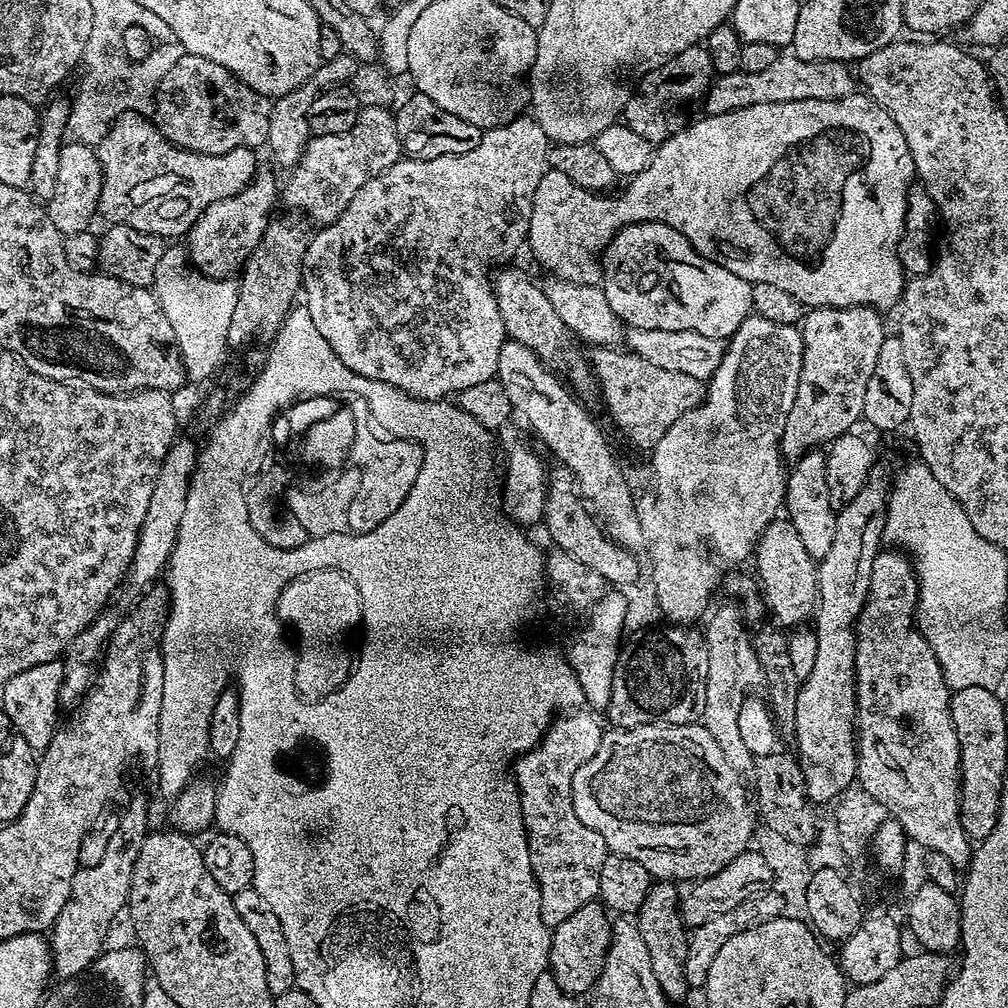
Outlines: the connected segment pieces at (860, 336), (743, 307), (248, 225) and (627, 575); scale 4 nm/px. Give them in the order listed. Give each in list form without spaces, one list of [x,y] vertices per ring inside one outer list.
[[[866,304],[849,308],[812,308],[802,321],[804,353],[802,370],[798,374],[798,394],[794,394],[794,406],[786,414],[786,426],[780,439],[780,455],[785,461],[801,460],[813,450],[823,449],[840,436],[849,435],[856,423],[861,423],[866,402],[866,382],[874,374],[878,362],[878,350],[886,335],[884,320],[879,311]]]
[[[654,222],[621,228],[608,243],[602,257],[602,287],[606,302],[610,302],[610,310],[614,310],[628,328],[690,330],[694,334],[706,334],[706,338],[727,341],[752,312],[752,285],[748,281],[698,254],[698,250],[694,250],[691,242],[678,234],[678,230]]]
[[[264,170],[257,171],[246,190],[206,206],[186,237],[186,255],[191,267],[200,275],[213,278],[228,278],[239,273],[268,228],[271,208],[272,176]]]
[[[563,466],[553,467],[548,473],[548,493],[544,498],[542,524],[548,527],[552,535],[551,543],[578,559],[593,577],[601,581],[609,580],[612,586],[632,584],[639,578],[640,564],[632,557],[635,555],[609,538],[596,517],[588,511],[571,472]]]

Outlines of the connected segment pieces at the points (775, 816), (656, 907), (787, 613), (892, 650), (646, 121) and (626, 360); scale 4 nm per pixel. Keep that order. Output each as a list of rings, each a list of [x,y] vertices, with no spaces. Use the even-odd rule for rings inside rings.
[[[776,724],[772,725],[772,746],[768,752],[751,752],[754,759],[754,770],[751,775],[756,779],[754,784],[754,802],[761,823],[766,825],[786,840],[803,848],[809,847],[816,839],[815,807],[805,790],[803,765],[791,747],[780,737]]]
[[[656,882],[649,888],[642,902],[640,911],[635,913],[636,929],[642,934],[642,942],[646,942],[646,950],[650,953],[650,970],[654,970],[654,978],[658,978],[658,986],[662,986],[662,994],[673,1002],[684,1000],[690,995],[686,978],[686,954],[688,953],[689,929],[680,916],[681,893],[676,893],[677,885],[672,882]]]
[[[777,518],[766,526],[764,533],[760,535],[754,549],[754,561],[756,560],[756,572],[760,575],[760,584],[764,587],[762,591],[763,601],[768,604],[773,614],[776,615],[775,623],[783,626],[785,629],[792,630],[797,626],[803,625],[804,620],[813,615],[814,609],[818,604],[818,593],[816,591],[816,569],[817,561],[810,558],[810,554],[806,554],[806,550],[802,547],[802,542],[798,538],[798,530],[794,530],[794,526],[787,518]]]
[[[882,550],[874,558],[874,574],[870,574],[870,590],[864,603],[864,609],[856,619],[856,780],[870,794],[882,802],[891,819],[897,820],[907,839],[914,845],[921,844],[921,849],[937,852],[948,858],[958,870],[967,869],[972,861],[973,841],[962,830],[960,822],[960,747],[958,734],[954,734],[954,718],[950,718],[950,689],[944,680],[942,666],[938,666],[938,658],[934,658],[934,650],[926,642],[926,638],[916,626],[916,599],[918,598],[918,582],[916,569],[911,559],[899,550]]]
[[[700,44],[690,46],[682,50],[682,54],[670,58],[670,62],[658,66],[658,70],[648,72],[635,85],[624,107],[622,122],[630,130],[634,130],[634,134],[642,134],[642,138],[646,138],[653,146],[659,146],[663,140],[668,140],[680,131],[680,104],[694,99],[695,96],[696,99],[703,97],[713,79],[707,47]]]
[[[593,347],[590,363],[598,392],[604,395],[604,404],[608,407],[608,416],[620,427],[620,432],[638,448],[651,450],[657,442],[692,408],[704,401],[705,385],[690,374],[678,374],[678,370],[661,370],[646,362],[631,350],[619,352],[619,347]]]

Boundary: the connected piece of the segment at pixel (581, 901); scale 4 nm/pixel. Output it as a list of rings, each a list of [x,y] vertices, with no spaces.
[[[568,710],[557,715],[544,731],[540,743],[514,760],[514,783],[520,793],[520,817],[524,820],[524,833],[528,839],[530,866],[540,891],[542,922],[549,930],[566,922],[574,910],[593,903],[599,897],[602,862],[606,862],[610,855],[606,842],[602,842],[602,834],[598,834],[598,830],[590,830],[590,826],[582,826],[578,814],[574,814],[572,801],[574,774],[585,760],[594,758],[605,734],[605,729],[600,728],[599,722],[591,715],[595,716],[588,710]]]

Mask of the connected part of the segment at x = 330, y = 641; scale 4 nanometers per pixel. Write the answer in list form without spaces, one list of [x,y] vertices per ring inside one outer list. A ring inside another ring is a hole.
[[[340,569],[308,571],[283,588],[276,608],[278,617],[289,627],[294,626],[300,638],[294,668],[294,684],[298,693],[313,700],[339,689],[348,680],[352,669],[349,636],[359,629],[363,621],[357,584]]]

